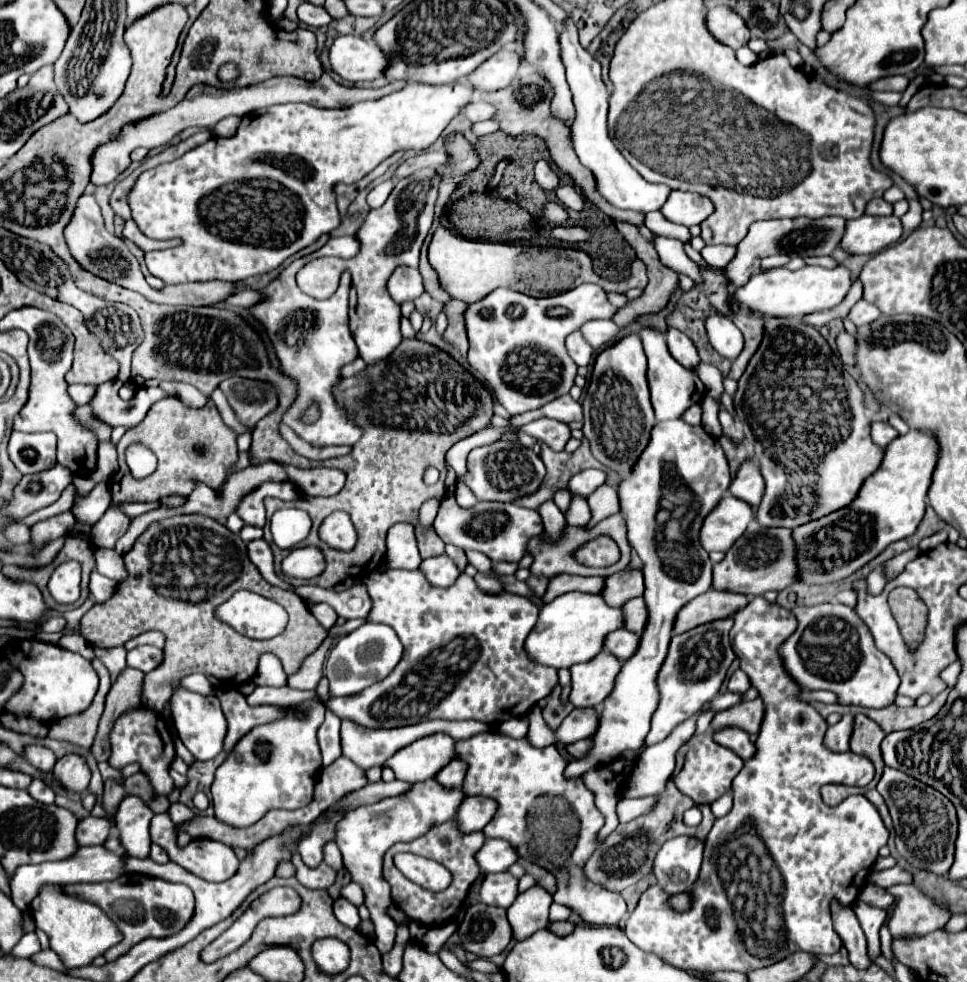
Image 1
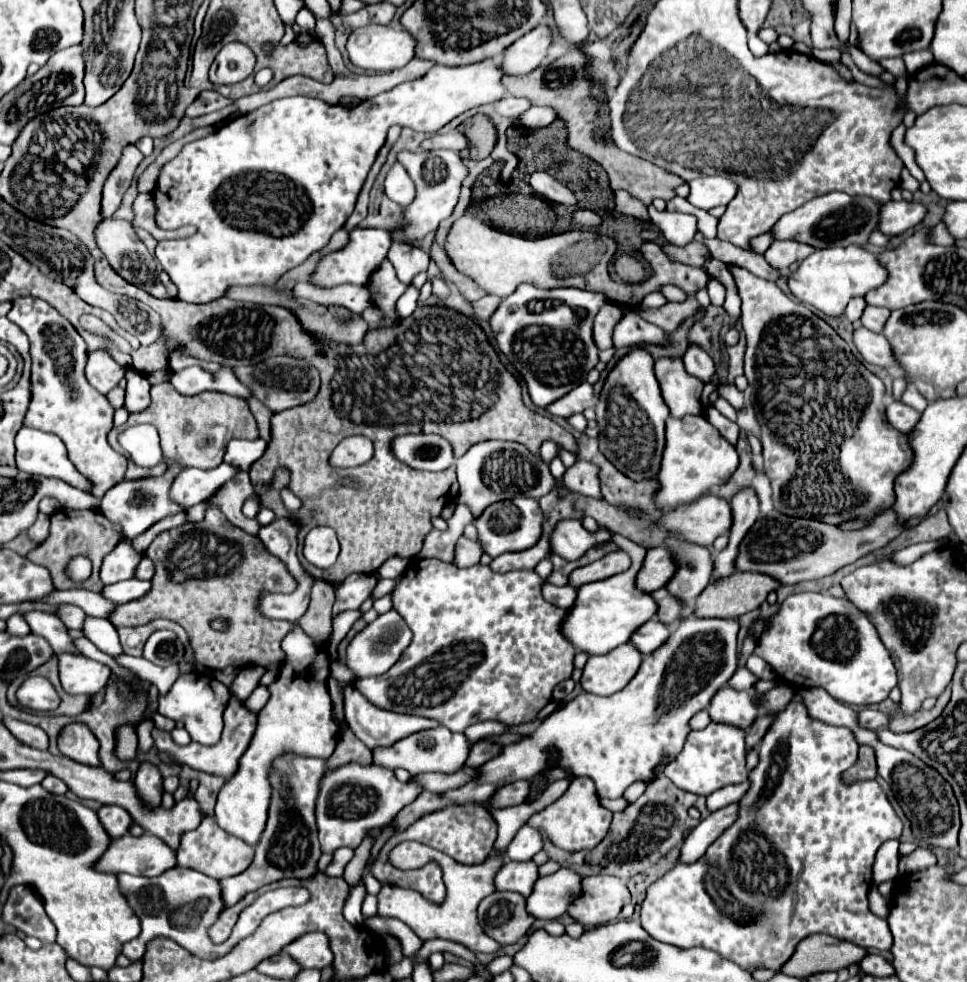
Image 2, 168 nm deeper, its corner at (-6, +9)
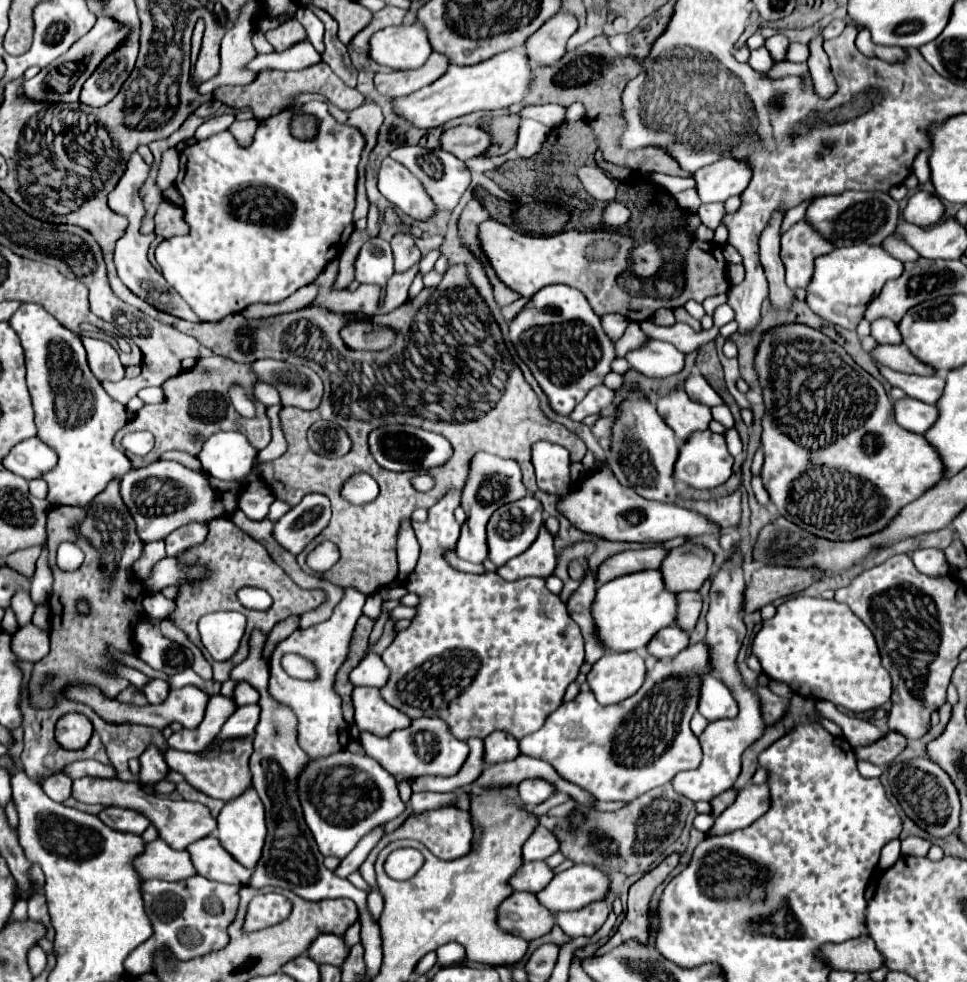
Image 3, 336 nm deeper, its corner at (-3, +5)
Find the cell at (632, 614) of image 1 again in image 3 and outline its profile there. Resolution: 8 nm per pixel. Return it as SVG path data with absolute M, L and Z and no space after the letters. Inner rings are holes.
M679 592L677 594L677 618L675 618L675 624L685 630L685 632L691 632L697 624L697 618L699 618L699 612L701 612L701 596L699 592Z

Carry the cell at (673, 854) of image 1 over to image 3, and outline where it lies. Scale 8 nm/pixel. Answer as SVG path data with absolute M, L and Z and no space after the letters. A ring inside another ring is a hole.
M747 784L739 792L737 800L725 812L715 816L715 824L707 832L707 836L723 836L739 828L745 828L753 824L759 816L763 816L767 812L767 806L769 806L767 784L759 784L759 786Z

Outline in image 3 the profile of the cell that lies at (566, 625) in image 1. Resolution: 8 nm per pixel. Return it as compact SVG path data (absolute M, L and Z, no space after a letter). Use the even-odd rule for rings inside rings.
M641 570L601 584L591 604L591 618L595 634L607 652L627 652L645 648L655 632L671 626L675 622L675 610L675 594L663 588L661 574L657 570Z

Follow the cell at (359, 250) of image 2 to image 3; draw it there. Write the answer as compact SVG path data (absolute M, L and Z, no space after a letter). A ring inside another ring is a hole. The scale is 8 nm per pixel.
M375 236L369 238L355 258L355 280L359 284L383 284L391 278L393 270L393 254L387 240Z

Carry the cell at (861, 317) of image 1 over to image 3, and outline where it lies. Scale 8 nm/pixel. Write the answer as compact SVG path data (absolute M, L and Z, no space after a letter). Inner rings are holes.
M877 318L871 322L871 336L879 342L879 344L899 344L899 330L897 324L889 318Z

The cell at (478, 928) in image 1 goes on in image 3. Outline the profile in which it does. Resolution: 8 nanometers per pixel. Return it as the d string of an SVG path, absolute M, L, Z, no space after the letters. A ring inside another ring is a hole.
M513 892L499 904L497 924L501 930L517 938L533 940L547 934L555 920L549 910L543 910L543 906L539 906L535 894Z

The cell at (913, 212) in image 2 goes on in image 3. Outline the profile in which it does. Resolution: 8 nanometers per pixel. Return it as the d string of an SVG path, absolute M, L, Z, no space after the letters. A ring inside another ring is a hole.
M917 192L909 198L903 210L903 220L919 228L929 228L941 220L943 210L943 202L937 196L929 192Z

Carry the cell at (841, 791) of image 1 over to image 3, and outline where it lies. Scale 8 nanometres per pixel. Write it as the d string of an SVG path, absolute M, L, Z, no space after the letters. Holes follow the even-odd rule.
M889 732L883 740L871 744L871 746L857 748L855 756L857 756L857 760L869 760L871 764L887 766L889 762L893 762L897 758L897 754L903 750L905 744L907 744L907 740L901 734Z

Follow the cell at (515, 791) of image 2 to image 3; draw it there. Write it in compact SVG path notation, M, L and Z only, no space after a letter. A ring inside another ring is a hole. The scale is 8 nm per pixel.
M523 780L517 790L523 804L541 804L555 792L555 788L545 780Z

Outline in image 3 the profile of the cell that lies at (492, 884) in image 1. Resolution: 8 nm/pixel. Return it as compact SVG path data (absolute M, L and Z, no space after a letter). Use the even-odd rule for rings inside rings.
M525 862L509 880L513 890L519 892L539 892L543 890L553 878L553 872L545 862Z

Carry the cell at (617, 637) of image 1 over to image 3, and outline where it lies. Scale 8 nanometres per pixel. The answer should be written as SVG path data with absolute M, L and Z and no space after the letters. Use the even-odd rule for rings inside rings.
M667 626L651 638L651 642L645 646L645 652L653 658L673 658L687 644L689 644L687 632L679 630L679 626Z

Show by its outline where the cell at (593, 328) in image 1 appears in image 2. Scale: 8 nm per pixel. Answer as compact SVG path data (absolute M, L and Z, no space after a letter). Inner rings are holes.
M628 312L614 328L616 348L642 348L642 346L668 346L670 334L662 328L646 322L638 312Z

